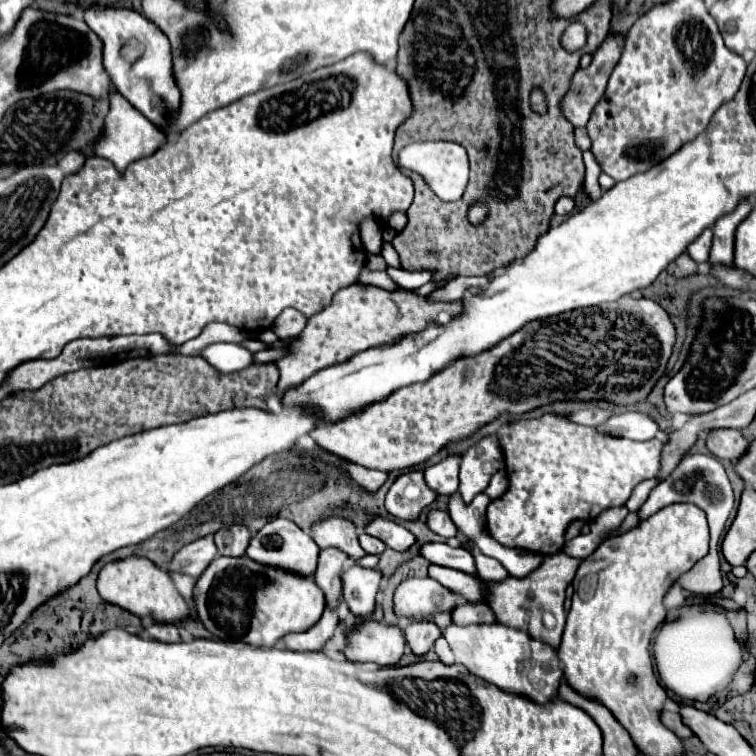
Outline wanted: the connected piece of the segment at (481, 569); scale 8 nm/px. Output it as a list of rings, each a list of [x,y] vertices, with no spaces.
[[[478,553],[478,555],[474,555],[474,561],[476,561],[478,575],[486,581],[500,581],[500,579],[508,577],[508,571],[504,571],[502,563],[492,559],[492,557],[486,557],[486,555]]]

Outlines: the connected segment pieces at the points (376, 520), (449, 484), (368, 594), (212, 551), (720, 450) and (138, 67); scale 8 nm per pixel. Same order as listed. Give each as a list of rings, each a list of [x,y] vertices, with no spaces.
[[[372,515],[368,527],[364,527],[364,533],[378,537],[390,549],[396,549],[396,551],[404,551],[414,543],[414,535],[406,527],[402,527],[398,521],[382,517],[382,515]]]
[[[452,453],[444,457],[440,463],[428,467],[424,471],[428,487],[432,487],[440,495],[450,495],[458,489],[458,465],[460,465],[460,455]]]
[[[352,565],[342,573],[342,593],[356,617],[368,617],[374,611],[374,597],[380,591],[382,575],[378,569]]]
[[[206,535],[204,539],[196,539],[196,541],[188,543],[188,547],[182,547],[172,557],[170,571],[198,577],[208,567],[208,563],[212,563],[212,559],[216,555],[218,555],[218,551],[216,551],[216,543],[214,543],[214,535]]]
[[[716,429],[708,431],[706,447],[718,459],[736,461],[748,447],[748,441],[742,437],[738,429]]]
[[[94,3],[84,9],[84,21],[104,43],[104,67],[118,91],[154,125],[164,127],[180,105],[180,91],[172,79],[168,39],[142,13],[126,7]]]

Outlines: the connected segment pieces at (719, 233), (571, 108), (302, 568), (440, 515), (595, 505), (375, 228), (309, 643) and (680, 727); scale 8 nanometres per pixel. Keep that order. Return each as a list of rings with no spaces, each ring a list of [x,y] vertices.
[[[746,199],[736,207],[736,211],[730,211],[728,215],[720,217],[718,223],[714,223],[714,241],[710,251],[710,263],[726,263],[732,265],[734,259],[734,231],[738,223],[752,211],[752,203]]]
[[[608,35],[608,39],[594,53],[592,63],[586,69],[578,69],[572,77],[570,91],[560,101],[562,115],[570,119],[574,127],[584,127],[590,119],[594,103],[604,95],[608,77],[622,55],[624,37]]]
[[[274,519],[266,523],[252,539],[246,549],[246,555],[258,563],[264,565],[276,565],[276,567],[286,567],[290,571],[296,571],[300,575],[314,575],[316,571],[316,559],[318,559],[320,547],[314,543],[314,539],[304,533],[294,521],[290,519]]]
[[[432,509],[432,511],[428,513],[426,525],[428,525],[434,533],[438,533],[438,535],[442,535],[442,537],[456,537],[456,533],[458,533],[458,529],[456,529],[456,525],[452,523],[450,515],[448,515],[446,511],[440,511],[440,509]]]
[[[544,413],[538,419],[516,419],[508,425],[508,429],[510,433],[496,435],[504,451],[508,489],[502,497],[490,501],[486,511],[490,535],[508,547],[554,555],[562,549],[566,527],[572,521],[592,521],[604,509],[624,505],[640,481],[660,473],[660,453],[664,449],[664,441],[656,437],[648,441],[632,441],[602,435],[596,427],[574,423],[568,415],[560,413]]]
[[[366,219],[362,223],[360,235],[362,235],[362,243],[364,243],[366,251],[378,255],[382,249],[382,227],[380,227],[380,223],[376,219]]]
[[[328,607],[314,627],[302,633],[284,635],[284,641],[292,651],[320,651],[322,645],[334,635],[336,625],[338,625],[338,609]]]
[[[660,711],[660,719],[662,719],[662,723],[674,733],[674,735],[678,735],[680,739],[684,739],[684,737],[690,737],[692,735],[692,731],[682,723],[682,717],[678,715],[678,713],[672,713],[672,711]]]

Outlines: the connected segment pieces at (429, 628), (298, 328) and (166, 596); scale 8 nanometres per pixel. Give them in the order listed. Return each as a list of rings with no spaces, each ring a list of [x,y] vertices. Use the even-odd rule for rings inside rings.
[[[418,621],[418,623],[410,623],[404,629],[408,647],[416,653],[416,655],[424,655],[438,637],[442,637],[440,627],[436,627],[436,623],[428,623],[428,621]]]
[[[350,285],[350,287],[340,289],[324,311],[308,317],[308,325],[306,325],[306,317],[300,315],[300,311],[286,309],[276,319],[272,331],[280,339],[296,337],[300,333],[302,335],[294,343],[290,343],[290,353],[284,359],[276,361],[276,365],[280,369],[278,389],[284,391],[288,387],[294,387],[294,385],[302,383],[304,379],[308,379],[312,373],[320,371],[322,367],[346,361],[356,351],[362,351],[362,349],[368,349],[368,347],[380,345],[380,343],[388,343],[406,333],[416,333],[416,331],[424,329],[430,321],[440,321],[444,309],[448,311],[450,317],[454,317],[456,311],[462,309],[462,303],[460,301],[434,303],[434,301],[428,301],[426,297],[418,297],[406,289],[388,293],[376,285]]]
[[[132,555],[132,557],[118,559],[118,561],[104,565],[98,573],[96,587],[98,587],[98,593],[104,601],[118,605],[138,617],[150,615],[156,621],[176,623],[176,621],[190,615],[188,605],[186,605],[184,597],[178,593],[178,589],[174,587],[170,575],[166,571],[162,571],[160,567],[156,567],[150,559],[144,559],[144,557]]]

